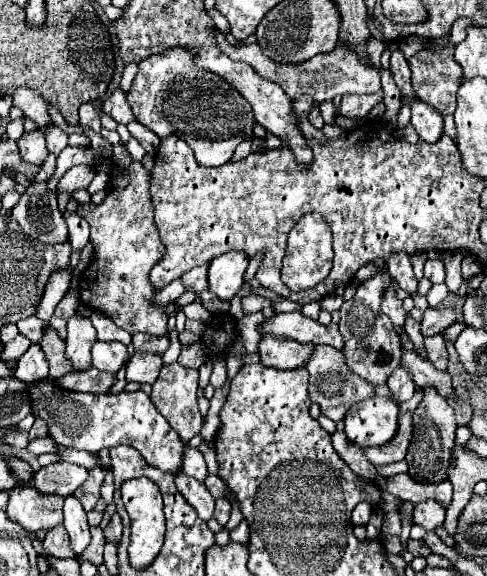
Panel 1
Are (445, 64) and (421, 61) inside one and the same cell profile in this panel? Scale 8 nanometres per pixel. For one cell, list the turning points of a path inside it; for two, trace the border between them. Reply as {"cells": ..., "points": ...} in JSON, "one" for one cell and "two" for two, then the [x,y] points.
{"cells":"one","points":[[434,58]]}

